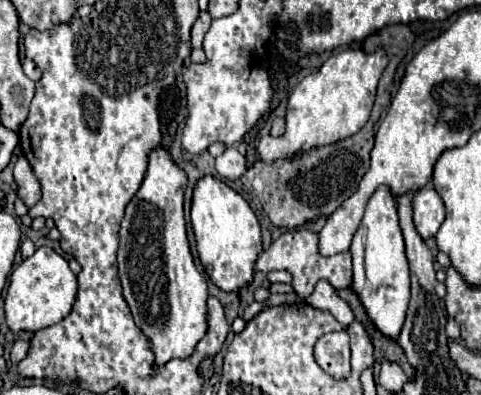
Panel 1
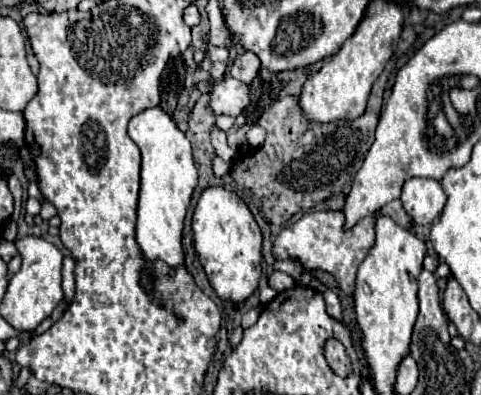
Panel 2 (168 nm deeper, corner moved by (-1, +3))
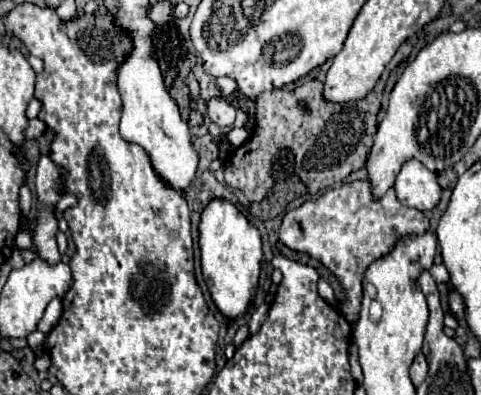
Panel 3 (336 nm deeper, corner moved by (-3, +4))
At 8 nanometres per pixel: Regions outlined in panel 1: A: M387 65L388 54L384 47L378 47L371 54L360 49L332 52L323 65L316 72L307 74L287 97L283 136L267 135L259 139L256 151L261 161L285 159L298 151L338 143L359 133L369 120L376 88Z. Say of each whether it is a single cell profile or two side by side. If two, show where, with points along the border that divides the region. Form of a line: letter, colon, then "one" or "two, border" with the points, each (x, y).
A: one

